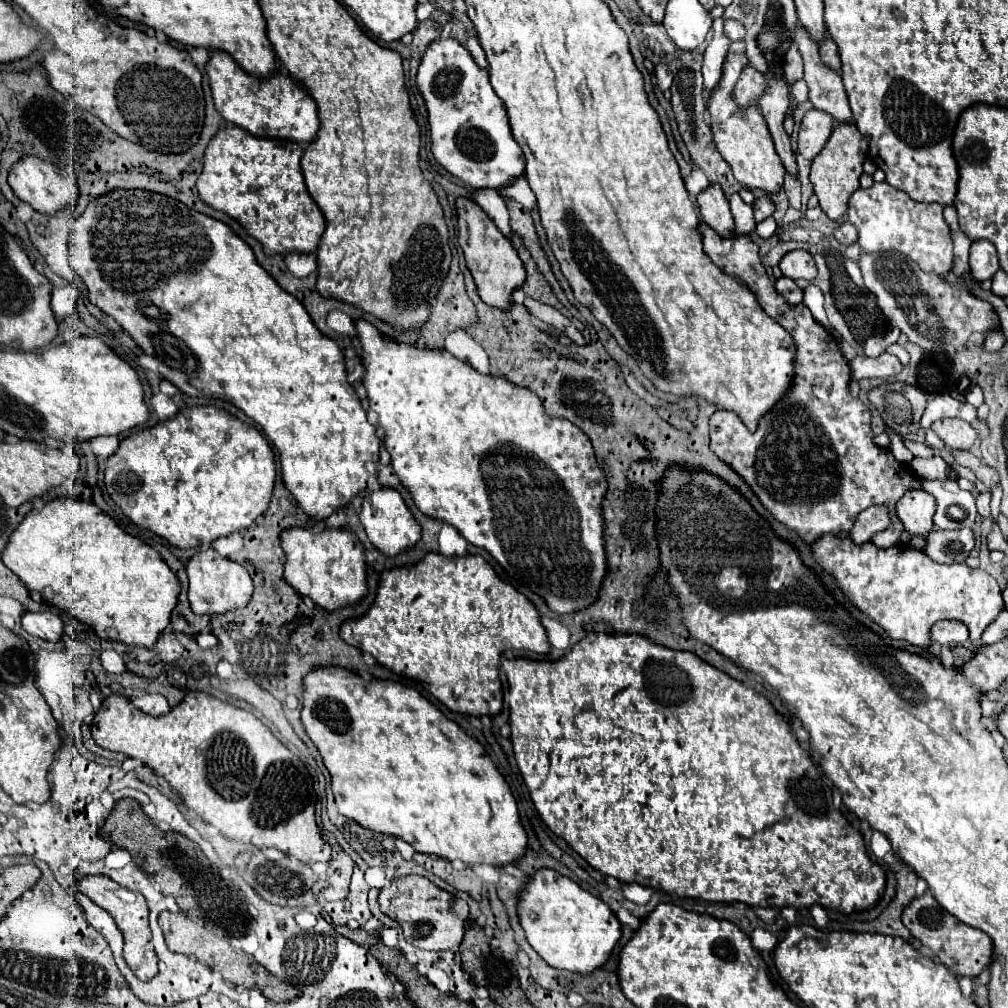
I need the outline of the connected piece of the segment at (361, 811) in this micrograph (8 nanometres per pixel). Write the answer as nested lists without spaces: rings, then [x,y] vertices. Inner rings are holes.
[[[317,666],[303,678],[301,722],[305,726],[307,736],[311,738],[311,742],[317,746],[319,754],[323,756],[323,762],[331,774],[331,790],[333,790],[339,814],[355,820],[357,824],[361,824],[363,828],[369,828],[373,832],[385,832],[385,834],[403,838],[417,852],[437,854],[441,858],[461,860],[465,864],[483,862],[483,864],[491,864],[491,866],[503,866],[503,864],[515,862],[519,856],[525,854],[527,834],[521,826],[515,798],[513,798],[507,782],[503,780],[503,776],[497,772],[491,758],[485,754],[485,748],[477,740],[467,736],[453,720],[449,720],[433,702],[429,702],[425,696],[421,696],[421,692],[415,690],[413,686],[405,686],[405,684],[393,682],[393,680],[377,680],[377,678],[365,682],[357,672],[345,670],[341,666]]]

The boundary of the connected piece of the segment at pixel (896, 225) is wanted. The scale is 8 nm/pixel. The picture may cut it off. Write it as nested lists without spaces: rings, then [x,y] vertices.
[[[875,182],[871,188],[859,188],[851,196],[847,216],[859,232],[859,246],[867,254],[895,250],[917,262],[923,272],[937,276],[947,274],[953,266],[953,238],[951,228],[943,218],[941,204],[915,202],[905,192],[889,186],[887,182]]]

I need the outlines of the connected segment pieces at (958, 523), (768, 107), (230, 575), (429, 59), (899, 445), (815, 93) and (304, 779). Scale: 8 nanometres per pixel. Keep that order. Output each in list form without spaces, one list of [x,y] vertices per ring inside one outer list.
[[[921,478],[923,490],[935,496],[937,500],[937,512],[933,516],[935,528],[941,530],[957,530],[957,528],[973,528],[977,520],[977,510],[983,518],[991,518],[989,510],[989,492],[981,492],[975,496],[971,492],[963,492],[955,480],[927,480]]]
[[[771,80],[769,82],[769,88],[767,92],[761,96],[761,102],[759,102],[759,110],[769,126],[769,132],[773,136],[773,142],[775,142],[775,148],[777,148],[777,154],[785,166],[785,170],[797,178],[797,172],[799,172],[799,166],[795,162],[795,154],[791,150],[791,140],[789,140],[789,134],[785,132],[783,128],[783,120],[787,116],[787,110],[789,110],[789,92],[787,92],[787,84],[781,82],[781,80]]]
[[[213,548],[209,550],[199,550],[185,566],[187,570],[187,578],[189,578],[189,604],[191,604],[191,610],[195,614],[223,614],[223,612],[229,612],[233,608],[239,608],[239,606],[245,606],[253,594],[253,582],[247,574],[247,570],[217,554]]]
[[[447,38],[443,42],[429,44],[419,64],[417,88],[427,106],[429,130],[431,130],[431,152],[447,172],[451,172],[455,178],[459,178],[463,184],[471,188],[503,188],[509,184],[511,178],[517,178],[523,174],[525,170],[523,152],[519,144],[513,140],[505,106],[499,100],[499,96],[493,92],[489,84],[489,74],[475,64],[469,50],[465,50],[457,40]]]
[[[887,430],[887,434],[889,434],[889,438],[891,438],[891,452],[893,452],[893,456],[897,458],[897,460],[901,460],[901,462],[905,462],[905,464],[909,464],[911,460],[913,460],[913,454],[905,448],[905,444],[903,444],[903,440],[901,440],[901,436],[895,432],[895,430]]]
[[[801,26],[793,30],[793,40],[803,58],[803,80],[809,86],[809,100],[817,110],[829,112],[837,122],[851,122],[851,108],[837,72],[825,68],[819,60],[819,46]]]
[[[187,692],[183,702],[171,708],[171,712],[165,716],[149,716],[135,708],[127,698],[111,694],[103,700],[99,712],[95,714],[91,736],[101,748],[137,758],[157,776],[163,776],[181,794],[185,806],[191,812],[195,812],[203,822],[213,824],[227,838],[253,846],[271,844],[305,864],[329,862],[331,850],[325,848],[315,822],[317,796],[305,764],[289,748],[285,748],[251,712],[203,692]]]

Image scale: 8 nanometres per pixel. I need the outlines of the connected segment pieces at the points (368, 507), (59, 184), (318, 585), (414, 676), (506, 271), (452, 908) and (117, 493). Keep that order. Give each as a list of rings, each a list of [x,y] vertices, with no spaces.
[[[383,486],[377,492],[367,492],[363,496],[359,520],[361,520],[363,528],[365,528],[371,544],[377,550],[381,550],[381,552],[385,552],[389,556],[399,554],[401,550],[413,546],[421,538],[421,526],[415,522],[413,514],[405,506],[401,494],[395,488],[389,488],[389,486]]]
[[[23,156],[19,162],[11,166],[9,186],[13,188],[19,200],[31,204],[37,212],[45,212],[45,214],[55,214],[63,206],[75,206],[79,198],[77,180],[69,176],[65,170],[61,170],[59,166],[55,166],[53,162],[41,160],[37,156]]]
[[[291,526],[279,536],[285,550],[285,580],[303,596],[309,596],[317,606],[325,610],[337,610],[347,604],[355,604],[367,592],[367,560],[365,548],[347,528],[325,528],[313,532],[311,528]]]
[[[427,552],[417,564],[413,566],[405,566],[405,568],[393,568],[393,570],[383,570],[379,574],[379,586],[377,586],[377,596],[373,600],[373,604],[369,606],[369,610],[353,620],[345,620],[341,624],[341,638],[345,642],[349,642],[351,646],[359,648],[361,652],[371,654],[379,664],[387,666],[389,670],[393,670],[395,674],[403,674],[405,678],[411,678],[415,682],[425,684],[425,688],[437,698],[441,700],[449,710],[459,712],[459,714],[497,714],[503,706],[503,694],[501,694],[501,680],[499,680],[499,654],[503,650],[509,648],[523,648],[523,650],[531,650],[537,654],[547,654],[549,652],[549,642],[547,642],[547,634],[543,624],[539,622],[539,612],[537,608],[521,594],[517,592],[511,584],[503,582],[493,566],[489,562],[485,562],[481,556],[445,556],[439,552]]]
[[[457,198],[455,206],[457,206],[457,218],[459,218],[457,220],[459,222],[459,244],[463,248],[467,268],[475,278],[481,300],[497,308],[509,308],[511,292],[517,286],[521,286],[521,282],[525,280],[523,262],[517,256],[517,250],[477,202],[473,202],[471,198]]]
[[[423,876],[395,878],[391,886],[379,892],[381,912],[397,920],[403,928],[403,936],[409,944],[421,950],[457,950],[465,932],[465,918],[469,916],[469,906],[463,898],[435,886]]]
[[[191,406],[191,408],[183,408],[177,412],[175,418],[169,418],[165,422],[157,422],[151,428],[133,432],[129,436],[125,436],[119,442],[119,448],[115,454],[111,454],[105,462],[105,486],[107,492],[111,494],[111,498],[115,500],[115,504],[123,510],[123,514],[135,522],[141,528],[147,528],[151,532],[155,532],[157,536],[165,538],[169,544],[177,546],[177,548],[195,548],[201,546],[203,542],[213,542],[221,536],[239,532],[249,528],[249,524],[267,510],[269,500],[271,500],[271,492],[273,492],[273,484],[275,484],[275,460],[273,460],[273,452],[267,444],[267,440],[259,434],[259,430],[255,426],[245,426],[239,418],[231,416],[227,410],[215,408],[215,406]]]

